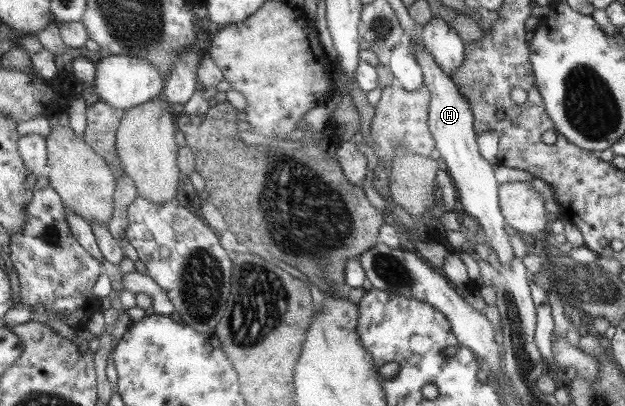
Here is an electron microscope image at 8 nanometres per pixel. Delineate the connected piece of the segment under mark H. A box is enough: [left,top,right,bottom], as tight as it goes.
[407,42,515,266]

